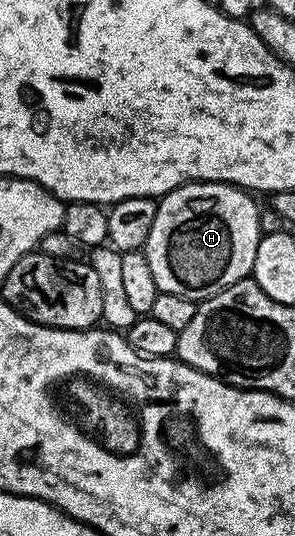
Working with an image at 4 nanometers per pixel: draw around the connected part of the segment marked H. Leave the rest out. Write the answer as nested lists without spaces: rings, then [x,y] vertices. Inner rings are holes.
[[[184,182],[176,190],[162,195],[158,199],[157,217],[153,219],[153,228],[145,253],[153,280],[157,280],[159,293],[173,292],[173,296],[185,296],[202,300],[211,298],[217,292],[237,284],[254,271],[257,244],[260,240],[259,212],[260,203],[254,202],[248,191],[233,186],[229,182]]]

